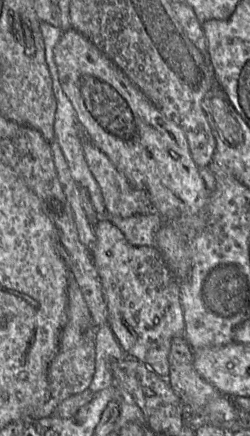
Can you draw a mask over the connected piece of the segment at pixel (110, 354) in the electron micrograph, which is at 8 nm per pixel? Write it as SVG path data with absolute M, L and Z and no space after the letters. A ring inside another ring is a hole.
M108 324L96 328L93 340L95 346L95 373L89 389L96 393L114 384L114 362L124 360L129 356L113 337Z

